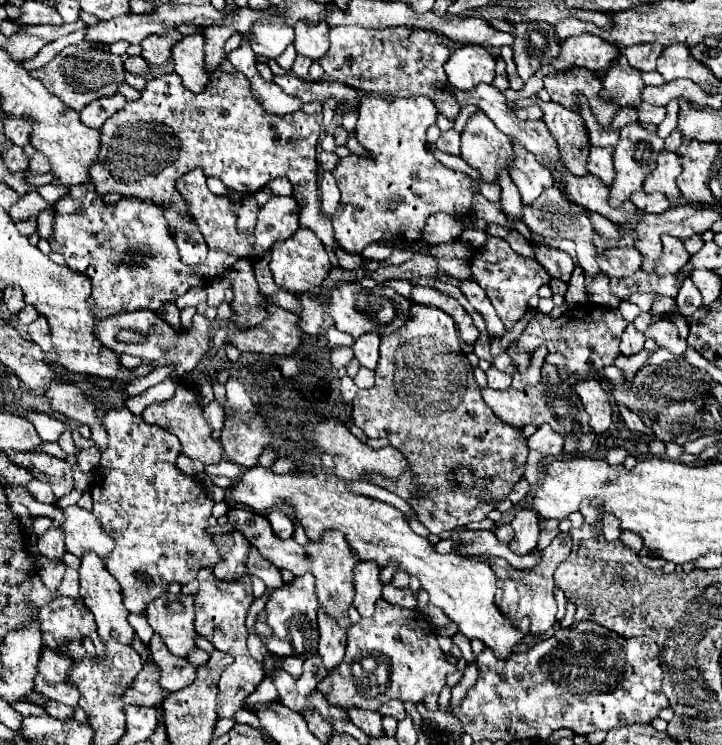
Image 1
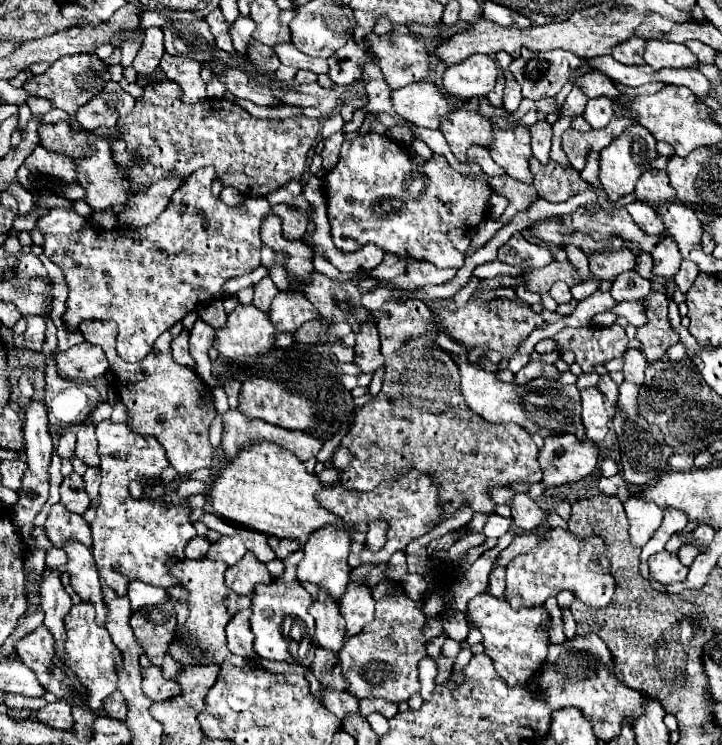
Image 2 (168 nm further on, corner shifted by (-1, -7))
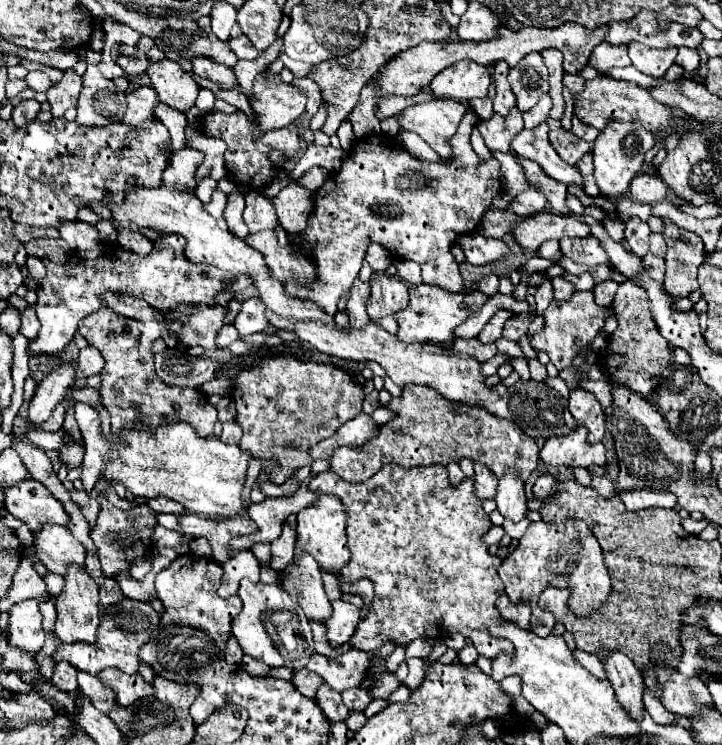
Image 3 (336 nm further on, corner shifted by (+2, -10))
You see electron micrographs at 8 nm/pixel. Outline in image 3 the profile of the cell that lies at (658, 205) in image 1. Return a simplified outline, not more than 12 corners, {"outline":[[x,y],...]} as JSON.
{"outline":[[626,221],[626,239],[638,257],[648,251],[648,223]]}

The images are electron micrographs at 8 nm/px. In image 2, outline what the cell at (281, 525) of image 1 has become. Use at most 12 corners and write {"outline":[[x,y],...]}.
{"outline":[[269,536],[271,550],[281,562],[302,547],[295,538]]}

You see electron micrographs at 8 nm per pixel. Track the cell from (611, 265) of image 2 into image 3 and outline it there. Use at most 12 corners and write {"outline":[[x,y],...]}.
{"outline":[[594,237],[560,239],[562,253],[590,269],[610,265]]}

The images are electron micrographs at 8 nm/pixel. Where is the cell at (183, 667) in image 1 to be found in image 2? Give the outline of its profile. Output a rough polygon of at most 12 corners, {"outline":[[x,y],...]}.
{"outline":[[139,658],[143,694],[153,702],[181,692],[175,680],[165,680],[161,668]]}

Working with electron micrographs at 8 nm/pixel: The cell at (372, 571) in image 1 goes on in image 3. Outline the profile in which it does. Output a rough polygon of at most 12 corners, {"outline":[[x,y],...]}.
{"outline":[[332,601],[326,619],[328,641],[340,647],[350,641],[360,621],[360,607]]}

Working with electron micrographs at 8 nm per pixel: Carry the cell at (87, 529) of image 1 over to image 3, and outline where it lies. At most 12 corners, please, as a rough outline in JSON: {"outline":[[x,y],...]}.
{"outline":[[34,479],[6,489],[6,509],[34,533],[66,527],[62,503]]}

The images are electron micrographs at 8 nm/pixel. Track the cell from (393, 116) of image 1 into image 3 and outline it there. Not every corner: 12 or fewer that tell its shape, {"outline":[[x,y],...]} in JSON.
{"outline":[[466,113],[454,161],[358,139],[316,191],[312,287],[328,315],[380,243],[462,291],[450,253],[502,191]]}

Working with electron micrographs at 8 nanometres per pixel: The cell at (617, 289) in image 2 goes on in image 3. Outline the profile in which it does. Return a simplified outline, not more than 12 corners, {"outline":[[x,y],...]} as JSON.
{"outline":[[608,279],[594,287],[598,303],[608,307],[614,301],[618,283]]}

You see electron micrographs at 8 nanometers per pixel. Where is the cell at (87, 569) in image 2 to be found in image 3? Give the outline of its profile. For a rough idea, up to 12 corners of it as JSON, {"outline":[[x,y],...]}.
{"outline":[[66,527],[34,535],[40,561],[64,577],[84,569],[86,549]]}

